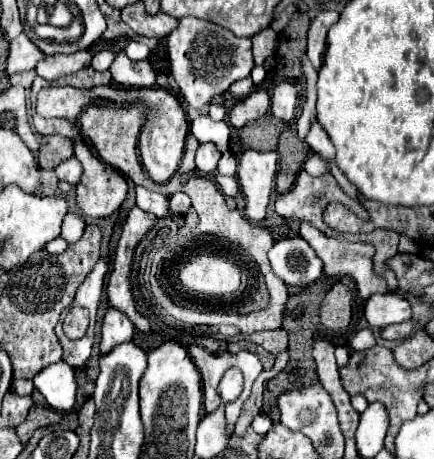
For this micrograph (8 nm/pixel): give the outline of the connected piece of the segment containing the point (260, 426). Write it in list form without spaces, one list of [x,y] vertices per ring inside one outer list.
[[[258,415],[254,421],[252,421],[252,429],[258,433],[258,435],[266,435],[268,433],[268,429],[272,427],[272,421],[270,421],[270,417],[266,417],[266,415]]]

